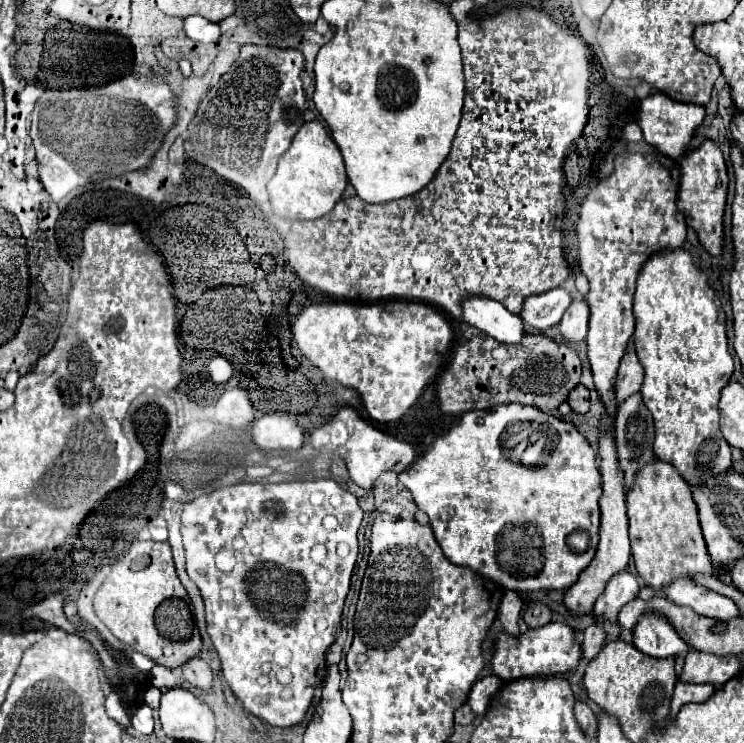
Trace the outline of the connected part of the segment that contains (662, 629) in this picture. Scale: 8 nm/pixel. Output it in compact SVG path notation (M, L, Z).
M646 614L636 622L636 630L632 630L632 644L654 658L678 656L690 650L686 642L682 642L676 630L670 626L668 618L662 614Z

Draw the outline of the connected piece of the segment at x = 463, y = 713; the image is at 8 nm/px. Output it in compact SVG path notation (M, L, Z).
M465 703L458 712L456 712L456 724L462 724L462 726L468 726L476 720L476 714L471 710L470 706Z

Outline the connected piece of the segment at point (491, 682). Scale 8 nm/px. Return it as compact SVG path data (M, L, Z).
M484 676L482 680L478 680L472 686L470 698L468 698L468 704L472 706L472 710L476 714L484 714L490 704L490 698L500 690L500 686L502 686L502 680L496 676Z

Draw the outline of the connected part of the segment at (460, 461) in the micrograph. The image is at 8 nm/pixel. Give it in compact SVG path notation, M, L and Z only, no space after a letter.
M510 402L510 404L498 404L490 410L464 412L456 426L452 426L444 436L440 436L424 454L420 455L416 462L412 462L412 466L408 466L408 470L398 474L398 480L412 492L418 508L422 512L426 512L426 516L430 518L434 536L436 536L440 548L444 550L444 556L456 566L466 566L470 570L476 570L476 574L480 574L492 582L498 582L502 588L508 588L514 592L566 590L578 580L580 572L588 566L588 562L592 562L592 558L596 554L598 528L600 528L598 500L602 494L596 454L572 422L554 418L542 410L536 410L534 406L520 406L516 402Z

